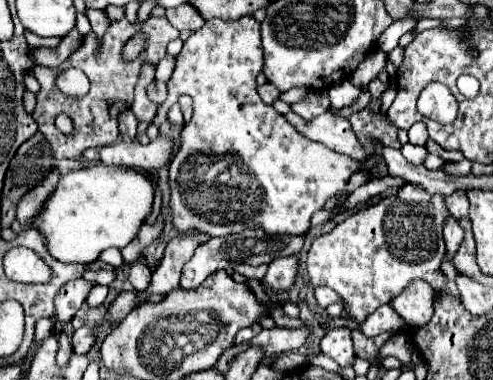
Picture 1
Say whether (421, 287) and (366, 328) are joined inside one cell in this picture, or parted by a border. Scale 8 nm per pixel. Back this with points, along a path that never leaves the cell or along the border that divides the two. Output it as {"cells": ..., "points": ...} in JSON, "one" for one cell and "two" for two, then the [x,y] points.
{"cells":"two","points":[[390,303],[393,306],[393,309],[399,314],[399,317],[403,318],[403,321],[408,325],[409,329]]}

